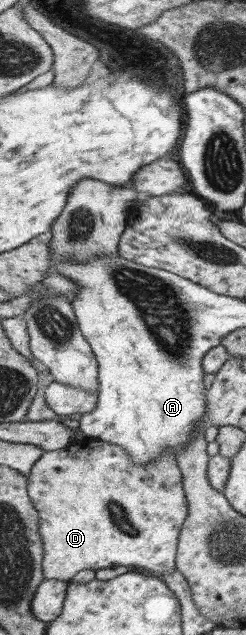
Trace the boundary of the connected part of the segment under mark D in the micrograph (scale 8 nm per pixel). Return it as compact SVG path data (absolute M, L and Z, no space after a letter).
M85 438L68 446L66 449L47 451L42 458L36 462L29 474L29 495L33 499L34 506L39 512L39 533L43 540L45 558L44 577L48 580L60 580L70 583L72 578L82 570L101 570L108 567L127 566L129 570L141 570L142 572L166 576L172 574L176 568L177 538L184 521L188 519L188 499L184 491L181 472L172 453L166 453L161 460L145 465L135 465L131 462L131 456L123 446L98 441L95 438Z

